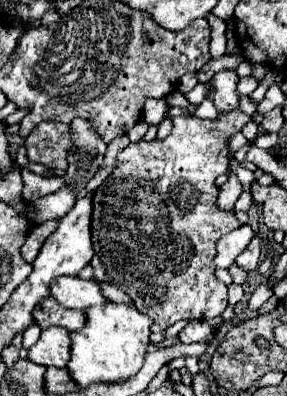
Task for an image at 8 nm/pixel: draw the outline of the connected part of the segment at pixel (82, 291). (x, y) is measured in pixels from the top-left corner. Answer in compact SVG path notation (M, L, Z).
M79 277L57 279L51 283L51 295L67 309L87 309L91 305L109 303L97 281L83 281Z

